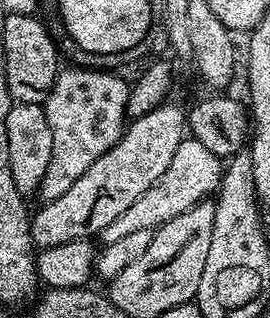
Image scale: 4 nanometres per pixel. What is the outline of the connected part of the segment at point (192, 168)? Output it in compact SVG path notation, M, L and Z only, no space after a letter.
M193 139L182 140L180 147L176 147L176 155L172 155L172 163L168 163L168 171L164 171L164 175L160 175L160 179L156 179L156 183L152 183L152 187L148 187L148 191L144 191L144 195L140 195L140 199L136 199L136 203L116 219L116 223L108 223L108 227L104 227L100 234L101 244L117 243L124 239L124 235L132 235L132 231L158 229L168 223L168 219L176 219L176 215L217 194L223 168L223 158L212 155L208 147Z

